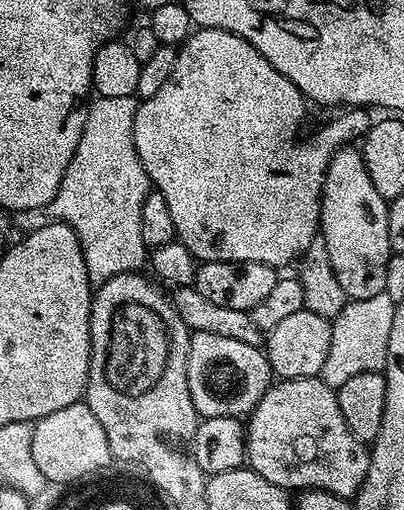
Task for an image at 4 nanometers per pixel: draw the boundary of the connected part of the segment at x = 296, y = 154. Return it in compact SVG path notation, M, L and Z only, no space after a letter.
M200 27L192 30L190 37L176 50L173 73L161 89L157 89L153 97L142 100L136 106L135 120L133 121L133 141L137 145L137 157L141 157L141 165L145 173L151 179L154 190L165 197L165 205L169 205L169 213L173 216L175 237L189 249L189 253L196 260L208 263L209 261L229 261L240 263L241 261L257 261L261 265L269 265L276 269L283 269L286 263L294 264L309 249L309 245L316 239L319 230L319 202L323 196L323 181L327 166L340 147L348 146L352 141L362 140L367 135L373 122L372 112L364 107L346 108L340 112L339 119L327 123L316 135L308 139L299 139L299 130L303 127L303 118L307 115L308 104L305 97L249 41L237 37L237 33L229 33L225 29L209 29Z

